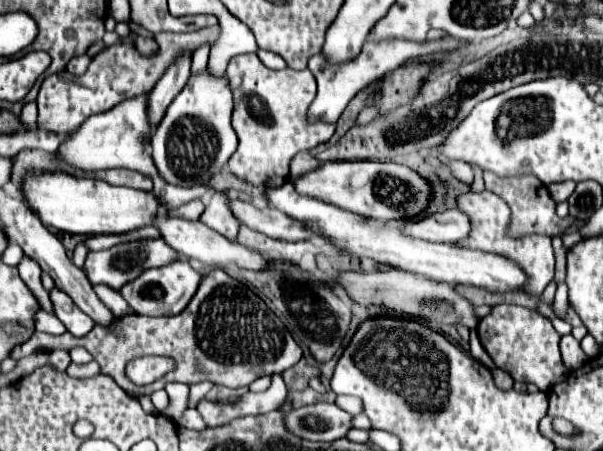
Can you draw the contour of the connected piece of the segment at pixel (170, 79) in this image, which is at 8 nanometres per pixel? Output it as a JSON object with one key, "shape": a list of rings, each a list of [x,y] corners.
{"shape":[[[183,55],[177,59],[175,65],[171,65],[163,79],[155,85],[155,89],[147,97],[147,111],[151,111],[151,129],[159,125],[159,119],[163,119],[167,107],[183,91],[187,79],[189,79],[189,67],[191,67],[191,55]]]}

